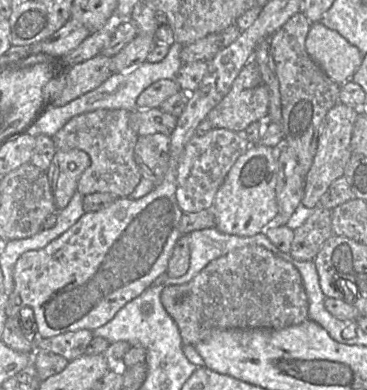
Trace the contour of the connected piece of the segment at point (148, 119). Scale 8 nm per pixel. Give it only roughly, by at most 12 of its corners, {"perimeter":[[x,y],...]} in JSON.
{"perimeter":[[159,108],[136,109],[130,127],[138,136],[170,136],[178,117]]}

